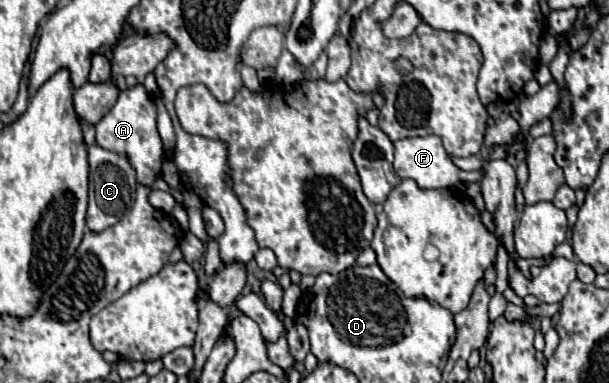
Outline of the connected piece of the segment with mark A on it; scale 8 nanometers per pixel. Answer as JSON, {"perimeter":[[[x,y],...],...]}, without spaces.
{"perimeter":[[[143,84],[133,86],[131,90],[123,90],[115,102],[115,106],[99,120],[97,124],[97,144],[101,148],[127,154],[131,166],[137,172],[137,182],[143,186],[151,186],[153,180],[161,172],[163,164],[163,142],[157,132],[157,110],[151,94]]]}

